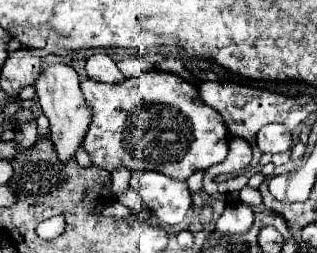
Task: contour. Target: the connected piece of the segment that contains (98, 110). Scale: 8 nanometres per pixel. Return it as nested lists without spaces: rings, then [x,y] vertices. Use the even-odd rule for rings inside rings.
[[[155,69],[115,85],[85,79],[81,91],[91,107],[91,125],[83,147],[91,161],[109,173],[125,165],[131,171],[151,169],[175,179],[187,179],[191,173],[205,171],[227,157],[227,125],[223,117],[201,103],[193,83],[177,75]],[[87,85],[93,85],[91,93],[87,93]],[[133,109],[141,109],[141,113],[133,113]]]

